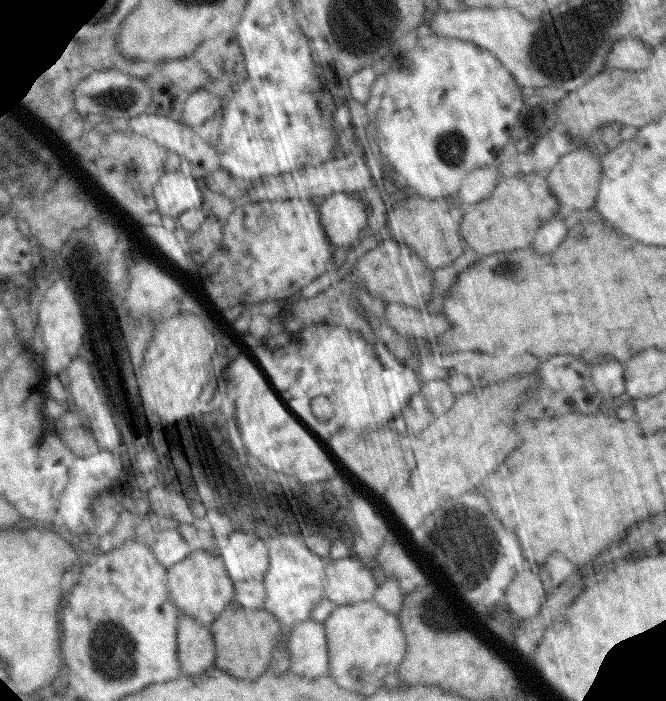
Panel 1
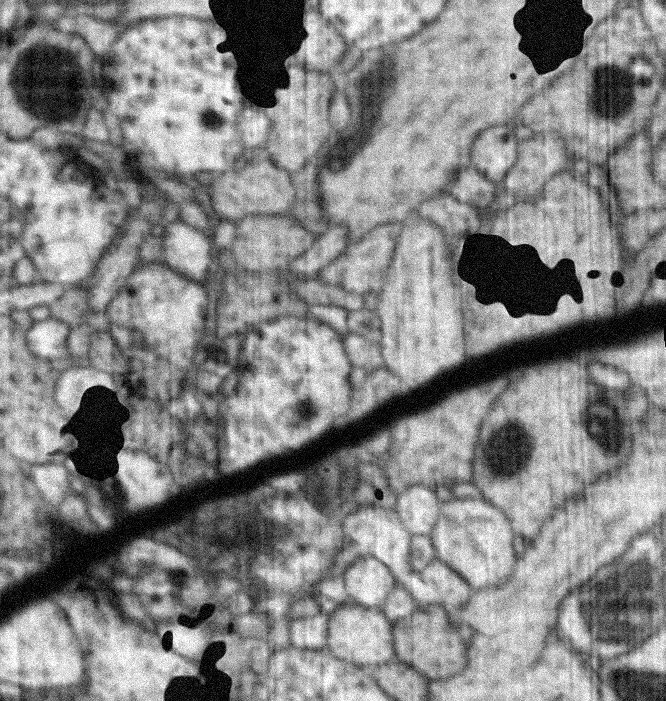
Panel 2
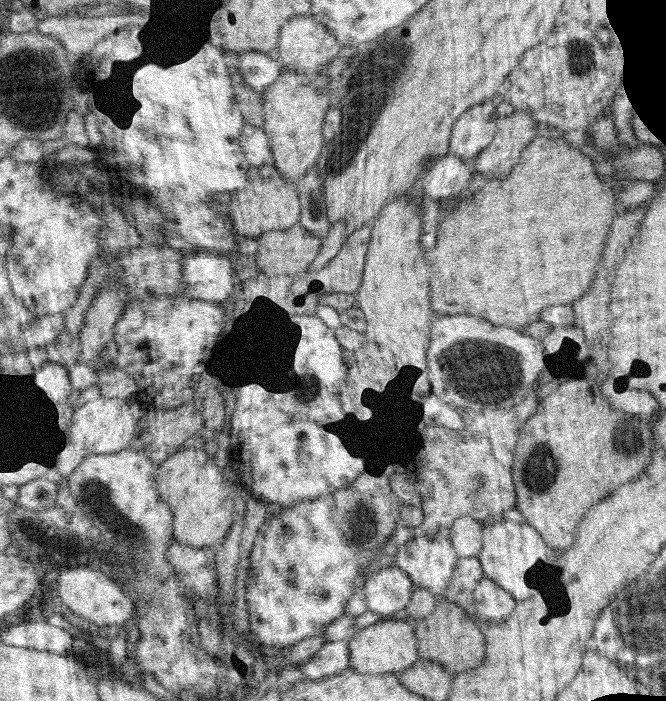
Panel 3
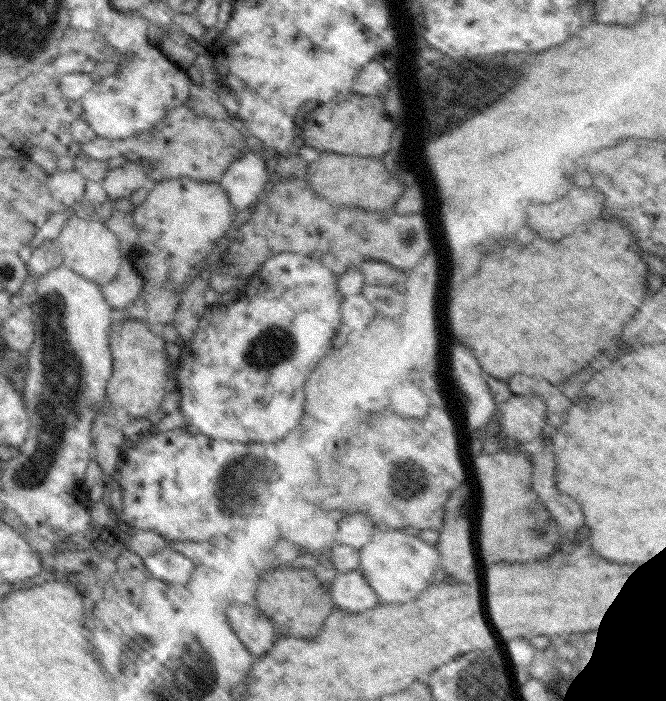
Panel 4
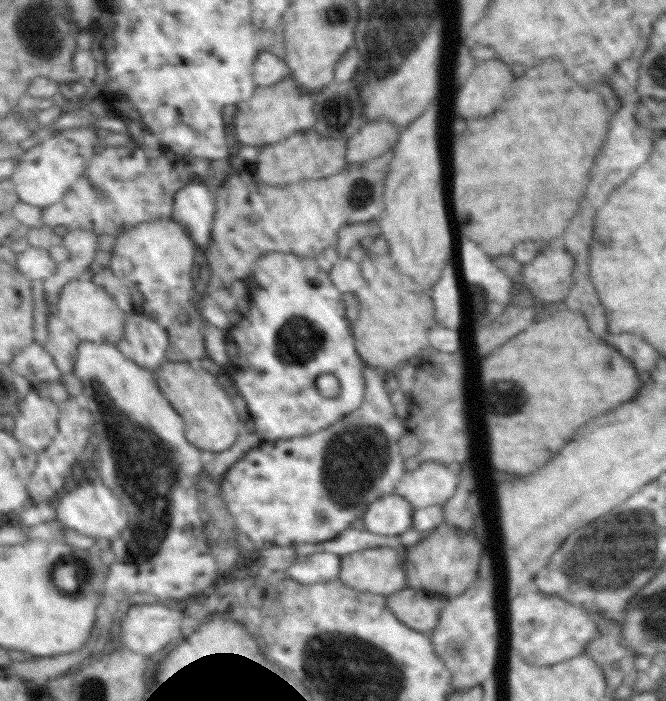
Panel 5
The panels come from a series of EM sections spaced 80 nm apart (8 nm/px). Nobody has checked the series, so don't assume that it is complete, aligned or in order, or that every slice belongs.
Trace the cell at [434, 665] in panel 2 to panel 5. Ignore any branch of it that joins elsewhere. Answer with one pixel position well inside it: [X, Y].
[444, 561]

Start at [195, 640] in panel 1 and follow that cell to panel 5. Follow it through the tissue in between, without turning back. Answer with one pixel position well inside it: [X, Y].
[420, 611]

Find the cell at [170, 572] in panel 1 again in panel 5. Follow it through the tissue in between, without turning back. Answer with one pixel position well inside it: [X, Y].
[376, 570]

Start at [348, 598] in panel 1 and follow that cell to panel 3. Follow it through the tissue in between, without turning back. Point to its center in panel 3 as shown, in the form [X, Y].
[467, 537]

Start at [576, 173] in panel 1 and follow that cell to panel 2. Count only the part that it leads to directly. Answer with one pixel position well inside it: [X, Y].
[316, 46]

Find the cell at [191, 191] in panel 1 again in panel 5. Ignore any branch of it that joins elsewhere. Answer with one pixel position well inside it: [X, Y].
[35, 263]

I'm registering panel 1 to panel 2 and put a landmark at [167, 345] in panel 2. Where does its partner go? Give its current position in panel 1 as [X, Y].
[254, 277]

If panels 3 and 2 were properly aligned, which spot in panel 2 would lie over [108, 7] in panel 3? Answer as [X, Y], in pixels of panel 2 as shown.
[131, 3]

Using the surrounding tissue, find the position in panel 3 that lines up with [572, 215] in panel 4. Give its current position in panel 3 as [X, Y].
[510, 141]

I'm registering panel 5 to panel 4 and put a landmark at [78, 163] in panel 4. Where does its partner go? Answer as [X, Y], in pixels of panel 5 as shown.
[35, 236]

